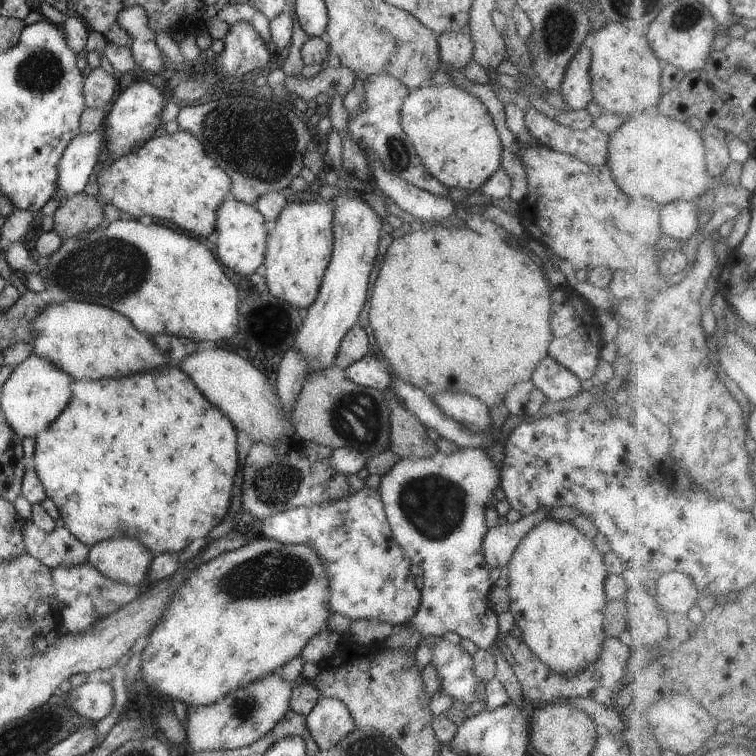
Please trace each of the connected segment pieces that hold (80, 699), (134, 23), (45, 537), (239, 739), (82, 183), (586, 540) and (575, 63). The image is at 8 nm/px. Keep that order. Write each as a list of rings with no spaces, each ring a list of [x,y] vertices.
[[[84,683],[68,692],[68,704],[82,717],[98,722],[110,714],[114,706],[111,683]]]
[[[134,5],[121,10],[117,21],[131,36],[130,48],[139,68],[156,74],[164,73],[166,63],[156,45],[156,33],[150,28],[147,12],[140,5]]]
[[[27,520],[23,535],[25,552],[48,568],[76,566],[87,561],[90,548],[66,527],[56,527],[52,532],[46,532],[40,530],[31,520]]]
[[[278,672],[263,676],[248,686],[228,693],[212,704],[187,707],[186,740],[193,752],[239,749],[262,738],[290,710],[293,686]]]
[[[102,130],[90,134],[80,133],[70,141],[57,166],[55,196],[58,196],[61,202],[72,195],[84,192],[104,149],[106,150]]]
[[[546,517],[542,522],[539,522],[524,538],[520,541],[520,544],[516,547],[516,550],[512,553],[510,562],[508,563],[507,570],[505,571],[510,579],[509,587],[507,588],[511,603],[509,611],[513,614],[515,623],[521,630],[521,639],[528,645],[528,648],[544,663],[550,667],[550,670],[565,674],[567,677],[571,677],[581,673],[586,667],[594,664],[601,653],[601,646],[603,640],[608,636],[606,626],[604,624],[603,610],[608,602],[607,596],[604,590],[604,583],[607,573],[605,562],[603,559],[603,553],[599,548],[594,545],[591,538],[584,535],[582,531],[576,529],[573,525],[573,521],[555,521]]]
[[[588,43],[583,44],[581,49],[566,67],[561,85],[558,90],[563,96],[570,109],[586,109],[593,101],[591,80],[589,77],[589,64],[591,52]]]

